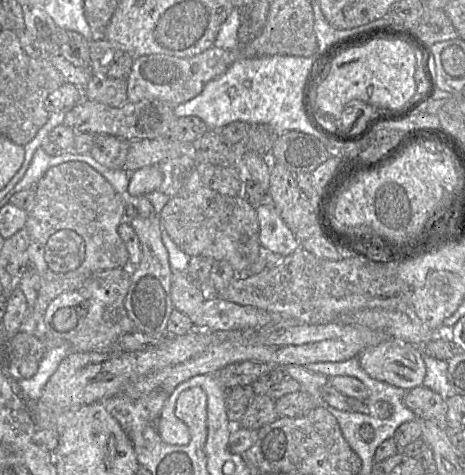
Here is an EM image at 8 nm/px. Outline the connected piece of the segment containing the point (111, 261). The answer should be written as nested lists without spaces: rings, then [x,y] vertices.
[[[70,161],[47,170],[34,186],[35,198],[27,210],[25,228],[29,234],[27,259],[33,270],[44,280],[73,277],[79,273],[91,275],[106,269],[129,265],[129,255],[118,234],[125,203],[112,186],[84,162]]]

